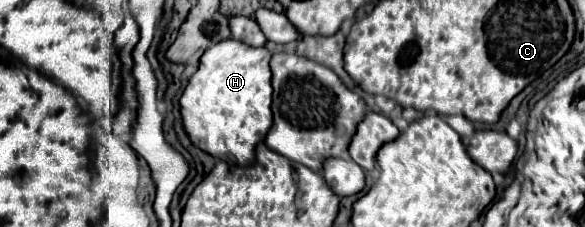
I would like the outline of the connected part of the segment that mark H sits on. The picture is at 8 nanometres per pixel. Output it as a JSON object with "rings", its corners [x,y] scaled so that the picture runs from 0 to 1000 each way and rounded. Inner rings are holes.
{"rings":[[[402,172],[378,181],[347,233],[344,286],[306,445],[316,568],[333,648],[395,727],[432,727],[436,648],[467,551],[460,269],[456,207],[426,207]]]}

